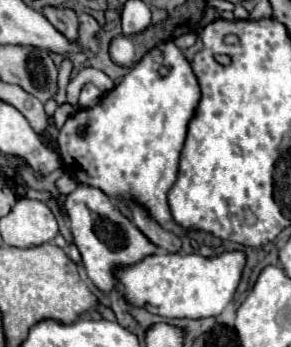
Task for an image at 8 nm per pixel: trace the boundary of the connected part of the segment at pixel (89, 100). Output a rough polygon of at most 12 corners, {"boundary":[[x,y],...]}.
{"boundary":[[95,85],[81,89],[79,109],[91,109],[103,93]]}

